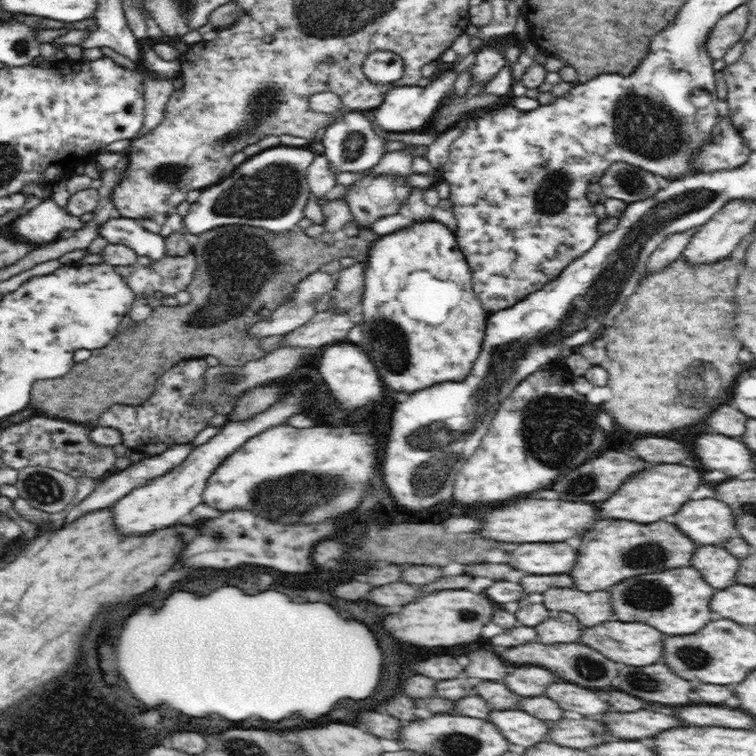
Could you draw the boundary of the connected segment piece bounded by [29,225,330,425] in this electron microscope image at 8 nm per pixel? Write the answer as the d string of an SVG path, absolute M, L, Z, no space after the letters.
M228 225L219 226L197 235L197 243L192 247L192 251L195 254L196 270L191 278L191 283L187 287L187 291L191 296L191 301L182 307L173 307L171 311L163 307L158 308L156 312L151 313L150 318L142 324L142 326L121 334L121 336L113 339L102 350L94 352L94 355L98 355L98 358L90 358L90 362L82 362L82 366L76 366L76 370L74 370L74 374L70 374L70 378L62 378L62 382L38 382L38 386L34 386L34 402L30 402L30 408L34 411L39 410L39 414L50 412L50 414L58 414L58 418L78 418L78 422L85 422L87 425L96 425L103 411L110 410L110 407L114 406L115 403L139 404L150 398L150 395L154 395L154 389L157 385L158 378L160 378L162 374L166 374L166 371L170 370L170 366L178 364L184 359L205 358L206 355L213 355L218 358L218 361L222 364L242 365L252 358L259 358L261 354L258 349L258 340L249 340L246 336L243 336L242 332L246 330L251 323L266 318L266 316L279 304L290 298L294 286L304 277L319 271L322 264L330 260L328 245L318 240L318 237L310 237L310 235L304 233L302 229L275 233L250 225Z

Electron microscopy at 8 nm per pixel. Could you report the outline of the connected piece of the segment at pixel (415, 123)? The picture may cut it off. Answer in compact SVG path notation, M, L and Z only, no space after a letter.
M452 64L447 65L445 70L436 74L432 82L425 87L414 85L396 88L392 86L386 92L382 104L369 112L375 117L376 123L385 131L398 133L416 132L430 122L430 118L434 117L434 111L438 110L438 106L450 94L450 90L454 88L454 82L458 80L458 74L456 65Z

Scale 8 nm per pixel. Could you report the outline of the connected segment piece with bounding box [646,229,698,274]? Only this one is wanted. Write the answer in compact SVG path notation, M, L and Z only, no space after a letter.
M698 229L684 230L682 233L670 234L658 245L658 248L650 254L646 262L646 274L656 274L662 268L666 268L670 262L678 260L690 239L698 232Z

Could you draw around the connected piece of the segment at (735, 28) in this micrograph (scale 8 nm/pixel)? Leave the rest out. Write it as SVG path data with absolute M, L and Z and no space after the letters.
M738 6L732 13L726 14L706 38L707 50L714 61L724 59L725 54L736 44L746 30L750 20L750 6Z

